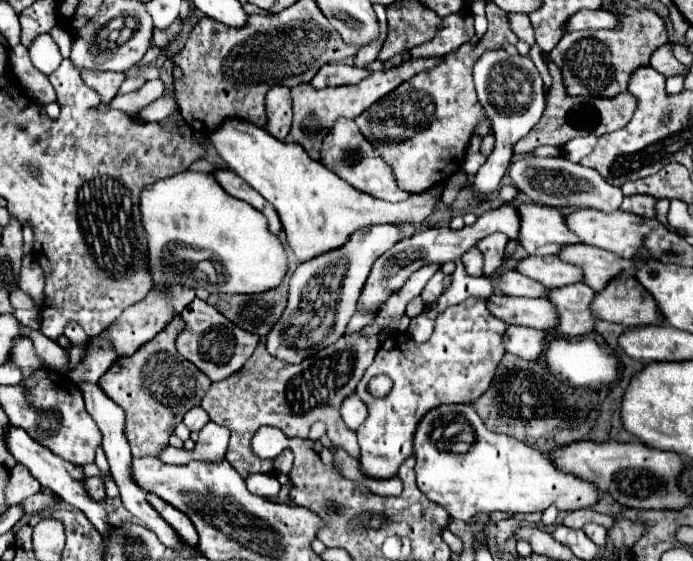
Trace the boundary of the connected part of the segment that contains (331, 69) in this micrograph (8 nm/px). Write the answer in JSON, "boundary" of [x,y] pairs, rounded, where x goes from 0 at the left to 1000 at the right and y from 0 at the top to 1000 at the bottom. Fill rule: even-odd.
{"boundary":[[[470,114],[468,121],[462,121],[462,128],[450,139],[450,153],[456,160],[465,157],[476,157],[476,153],[499,153],[499,150],[514,150],[519,146],[525,135],[532,135],[534,127],[530,123],[518,123],[512,118],[501,114]]]}

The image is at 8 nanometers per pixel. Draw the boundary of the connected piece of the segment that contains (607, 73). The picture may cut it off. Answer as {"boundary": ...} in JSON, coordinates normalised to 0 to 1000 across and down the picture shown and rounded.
{"boundary":[[[898,4],[874,7],[872,14],[886,18],[898,32],[898,46],[889,53],[840,53],[811,64],[811,71],[794,93],[797,111],[808,121],[817,150],[817,164],[825,171],[854,171],[854,175],[886,175],[906,160],[909,135],[938,114],[941,93],[964,75],[964,57],[958,36],[926,14],[906,14]]]}

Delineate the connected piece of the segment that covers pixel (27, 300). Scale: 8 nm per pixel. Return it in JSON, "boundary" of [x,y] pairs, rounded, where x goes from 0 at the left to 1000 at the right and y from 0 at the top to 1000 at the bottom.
{"boundary":[[[23,513],[17,524],[14,524],[14,542],[20,549],[49,549],[49,538],[40,524],[35,524],[29,513]]]}

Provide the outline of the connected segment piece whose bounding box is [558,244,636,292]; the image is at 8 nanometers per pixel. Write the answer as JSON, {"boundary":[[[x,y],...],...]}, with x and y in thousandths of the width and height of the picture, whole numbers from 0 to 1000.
{"boundary":[[[820,435],[805,449],[805,460],[840,478],[843,503],[860,520],[872,513],[872,506],[883,492],[892,492],[895,485],[906,485],[909,492],[918,492],[915,471],[909,463],[900,463],[877,446],[866,446],[848,435]]]}

